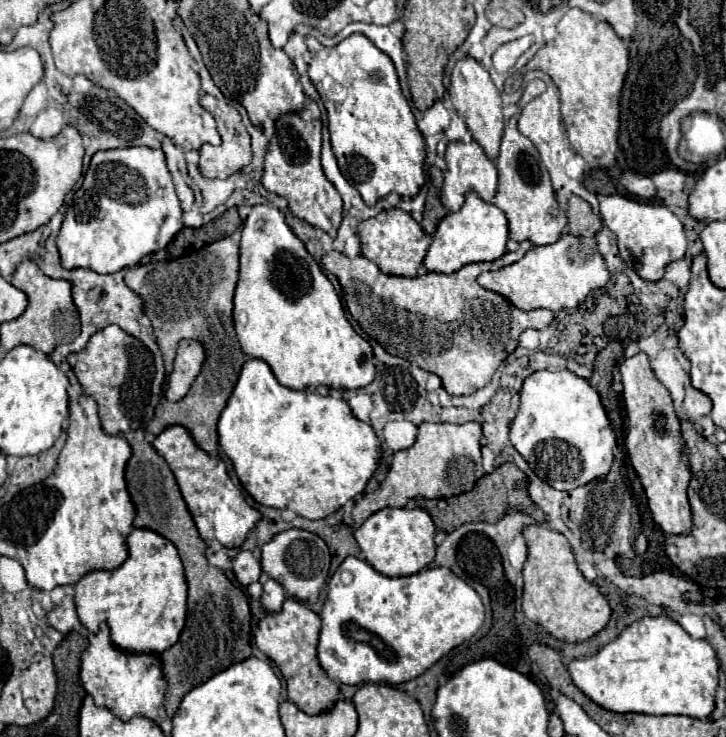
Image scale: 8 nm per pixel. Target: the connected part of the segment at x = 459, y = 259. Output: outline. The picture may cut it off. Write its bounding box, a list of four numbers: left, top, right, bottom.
[422,192,508,274]

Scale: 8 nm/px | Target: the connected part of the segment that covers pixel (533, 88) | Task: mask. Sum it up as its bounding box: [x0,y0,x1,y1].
[518,80,546,110]

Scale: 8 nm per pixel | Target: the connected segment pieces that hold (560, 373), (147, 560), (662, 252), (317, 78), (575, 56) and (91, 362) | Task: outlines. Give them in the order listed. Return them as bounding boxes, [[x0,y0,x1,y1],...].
[[510,368,616,490],[76,528,186,654],[600,194,686,280],[306,34,426,206],[526,8,628,168],[68,324,154,434]]

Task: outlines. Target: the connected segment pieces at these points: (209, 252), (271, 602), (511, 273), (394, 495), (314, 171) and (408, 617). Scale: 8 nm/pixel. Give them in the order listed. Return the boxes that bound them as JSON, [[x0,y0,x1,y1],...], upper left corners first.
[[124,236,244,454],[262,578,284,612],[478,234,610,312],[352,422,484,528],[262,104,342,238],[318,556,484,686]]

